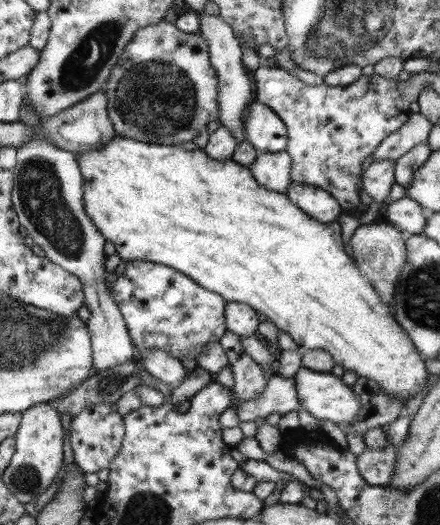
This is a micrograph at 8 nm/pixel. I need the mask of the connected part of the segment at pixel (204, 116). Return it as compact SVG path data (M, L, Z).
M165 21L138 28L122 48L122 54L110 68L103 84L108 121L115 136L147 144L174 145L193 141L205 130L207 122L218 117L216 109L217 77L211 68L205 39L198 33L180 31Z

